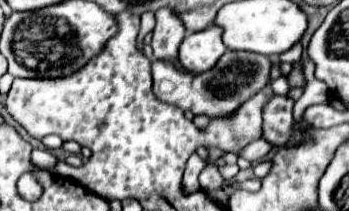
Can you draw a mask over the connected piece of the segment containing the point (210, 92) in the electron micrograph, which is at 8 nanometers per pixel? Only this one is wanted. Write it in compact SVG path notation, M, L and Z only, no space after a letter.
M227 51L211 70L193 74L181 73L173 65L159 61L159 79L153 79L153 93L159 101L177 105L181 109L191 109L195 115L205 113L207 117L219 117L233 113L243 101L261 91L269 81L269 69L272 62L269 57L251 52Z

